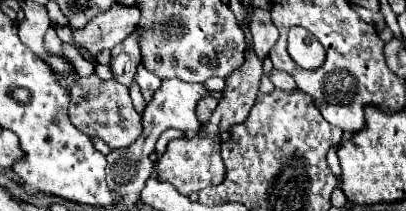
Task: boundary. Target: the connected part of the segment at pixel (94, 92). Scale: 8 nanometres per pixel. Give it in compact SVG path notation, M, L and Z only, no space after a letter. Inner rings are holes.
M96 74L88 78L80 78L72 84L70 94L70 106L68 106L70 122L88 136L102 138L112 150L114 148L126 148L130 146L140 134L142 134L142 118L132 106L132 98L126 90L126 86L114 82L114 80L100 80Z

